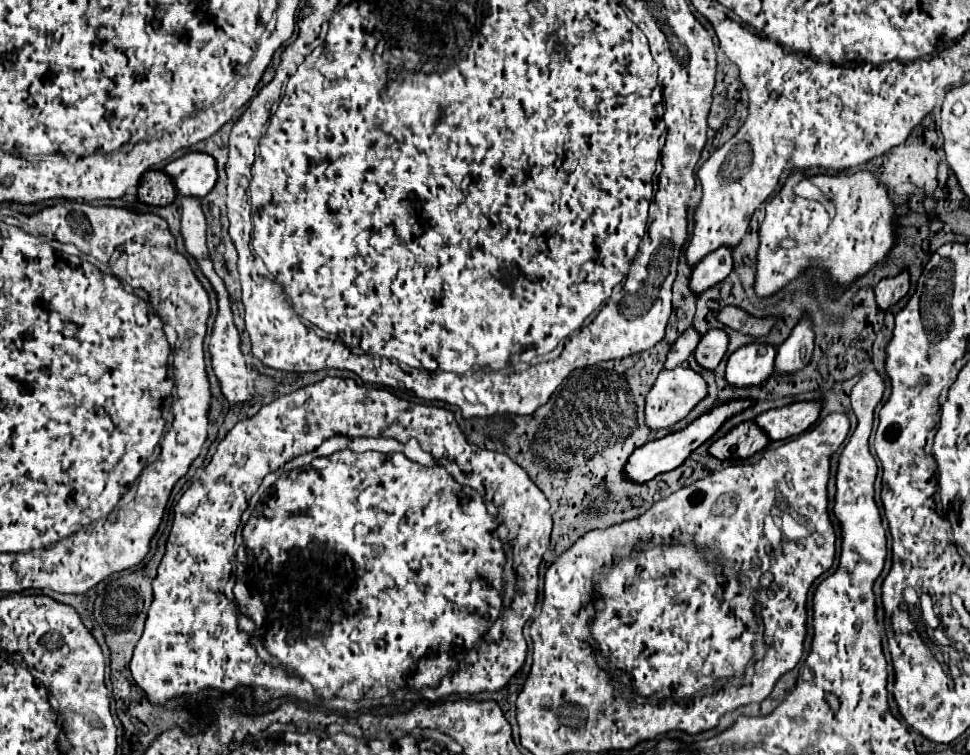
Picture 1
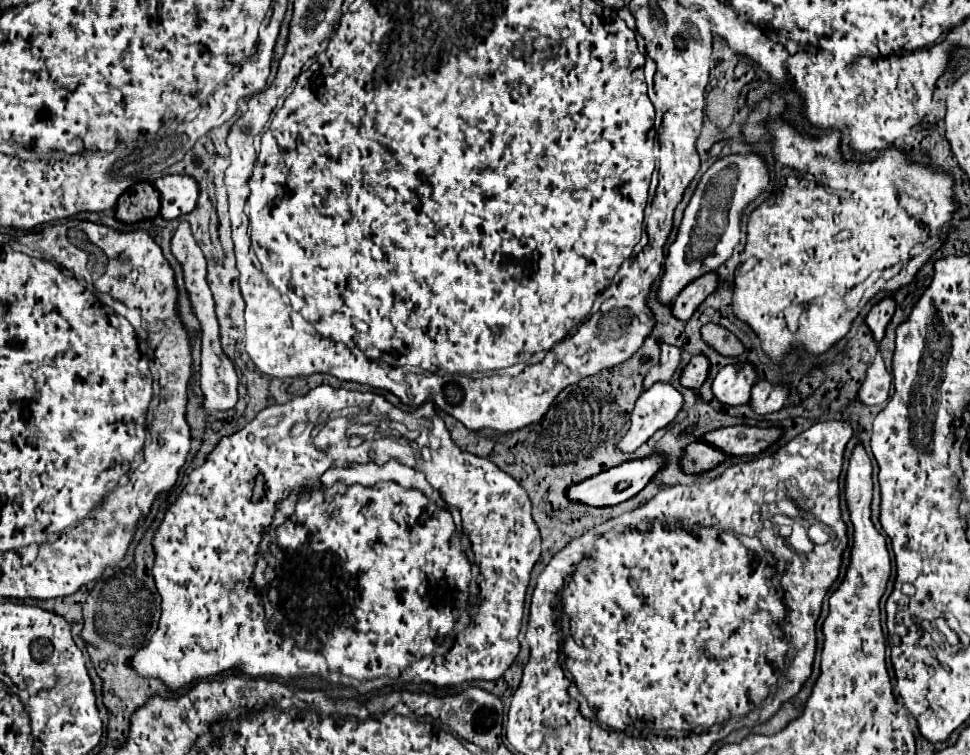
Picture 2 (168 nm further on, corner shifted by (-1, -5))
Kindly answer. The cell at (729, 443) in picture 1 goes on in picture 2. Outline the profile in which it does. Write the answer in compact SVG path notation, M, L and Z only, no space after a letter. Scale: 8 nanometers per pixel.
M692 442L690 446L684 448L680 468L686 474L700 474L700 472L706 472L706 470L718 466L724 458L728 458L728 456L722 454L714 446L708 446L706 442Z

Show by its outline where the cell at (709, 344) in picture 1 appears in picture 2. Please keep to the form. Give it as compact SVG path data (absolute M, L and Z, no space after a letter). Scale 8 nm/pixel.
M698 354L698 356L692 356L688 366L682 370L680 384L692 390L698 390L706 380L706 376L708 376L708 360L702 354Z

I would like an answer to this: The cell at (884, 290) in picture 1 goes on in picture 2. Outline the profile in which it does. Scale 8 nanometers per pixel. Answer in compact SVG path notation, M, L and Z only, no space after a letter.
M884 298L876 306L872 306L872 310L868 312L866 326L870 328L874 342L880 342L882 340L884 330L886 330L886 324L890 322L890 318L894 314L894 308L896 308L894 306L894 300L892 298Z

